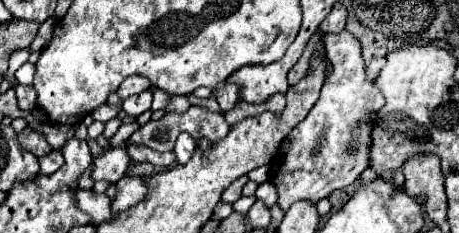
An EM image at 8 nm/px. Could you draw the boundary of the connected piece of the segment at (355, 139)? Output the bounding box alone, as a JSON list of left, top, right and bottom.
[270,31,384,212]

